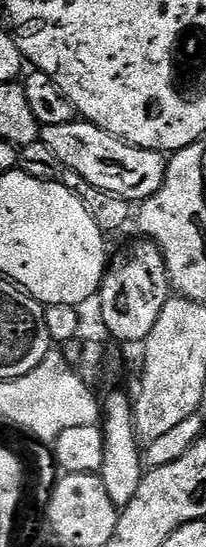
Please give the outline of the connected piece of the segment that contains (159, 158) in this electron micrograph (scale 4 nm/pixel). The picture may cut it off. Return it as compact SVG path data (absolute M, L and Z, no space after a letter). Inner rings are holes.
M75 120L66 124L50 124L39 131L38 138L47 148L50 148L51 152L54 152L54 156L58 158L63 169L78 172L78 176L82 176L82 180L86 180L94 188L112 194L115 198L125 198L129 204L139 204L152 198L154 192L162 188L168 171L168 163L161 151L132 146L120 138L115 138L110 132L98 128L93 122Z

